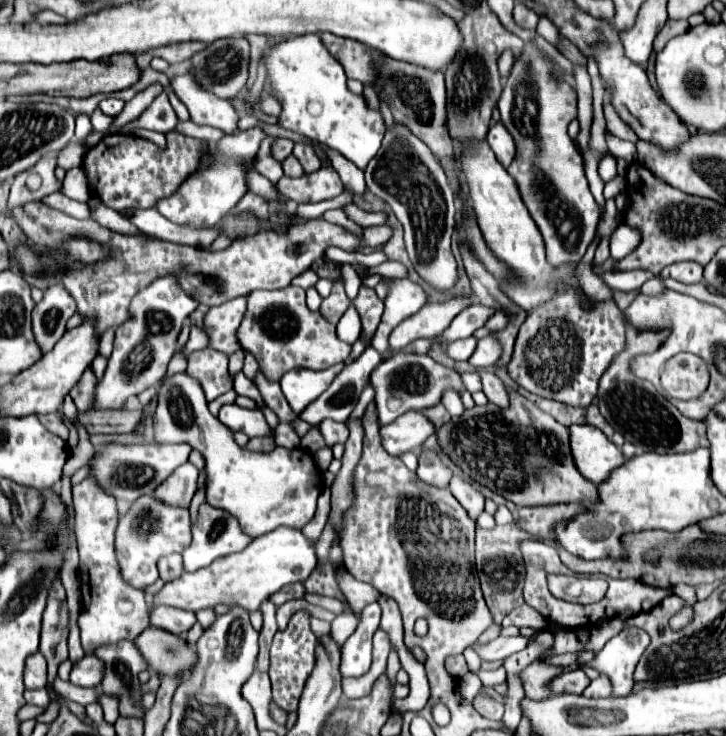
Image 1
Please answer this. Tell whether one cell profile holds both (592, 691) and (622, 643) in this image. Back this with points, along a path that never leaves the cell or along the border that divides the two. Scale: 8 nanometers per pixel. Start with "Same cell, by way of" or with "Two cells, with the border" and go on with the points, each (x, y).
Two cells, with the border (600, 673), (602, 673), (602, 675), (607, 675), (610, 678), (610, 683), (612, 683), (612, 695)

